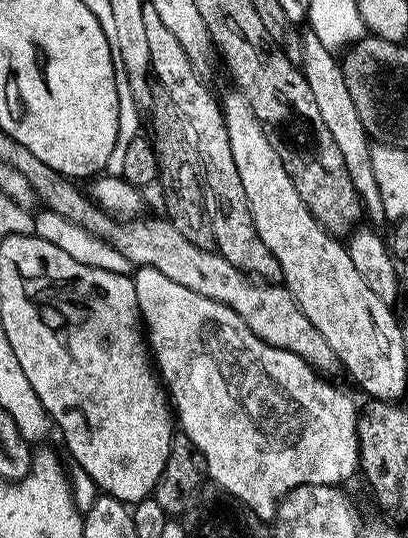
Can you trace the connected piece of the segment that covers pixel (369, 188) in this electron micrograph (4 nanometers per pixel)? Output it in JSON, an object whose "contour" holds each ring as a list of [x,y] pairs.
{"contour":[[[306,31],[301,45],[301,59],[299,68],[305,74],[307,86],[311,86],[311,94],[315,94],[315,106],[319,106],[319,114],[323,114],[323,122],[327,122],[327,130],[331,130],[331,138],[335,138],[335,146],[339,146],[339,154],[343,154],[343,162],[347,166],[347,174],[351,178],[351,186],[355,186],[357,197],[361,199],[361,206],[366,217],[370,216],[372,223],[381,226],[387,217],[383,210],[383,194],[379,194],[379,182],[375,180],[375,170],[371,166],[371,138],[365,133],[363,122],[359,122],[359,110],[355,110],[355,102],[351,102],[351,94],[347,90],[347,82],[343,82],[341,65],[328,44],[321,44],[319,38],[312,31]]]}

